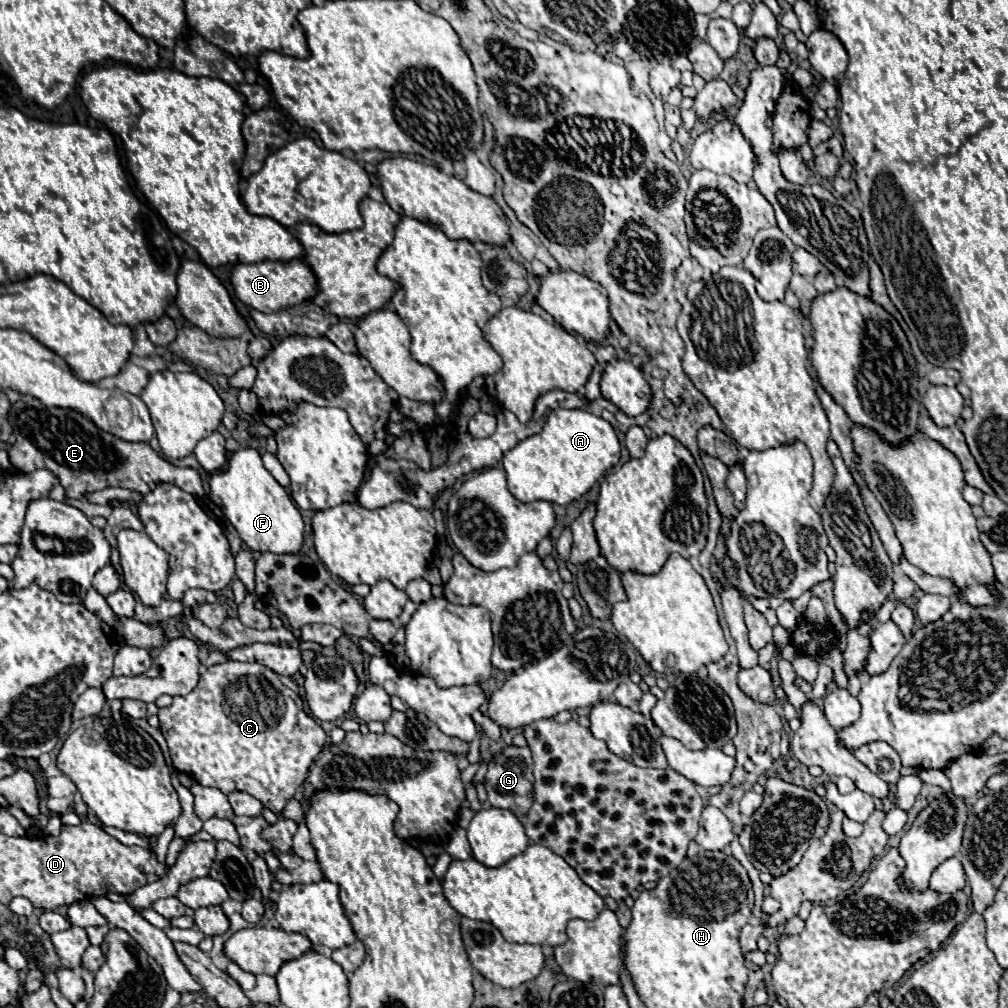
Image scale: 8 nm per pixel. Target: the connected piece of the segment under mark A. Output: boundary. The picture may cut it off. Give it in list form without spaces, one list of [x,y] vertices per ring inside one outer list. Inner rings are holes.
[[[556,408],[550,412],[542,432],[520,440],[504,454],[502,464],[508,476],[508,488],[520,502],[546,500],[552,504],[570,504],[582,498],[618,460],[618,436],[604,418],[588,410]]]

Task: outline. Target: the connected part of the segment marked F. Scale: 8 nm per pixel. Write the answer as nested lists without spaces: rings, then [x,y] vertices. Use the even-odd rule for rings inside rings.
[[[254,448],[234,452],[228,466],[210,478],[210,500],[222,508],[226,520],[238,530],[252,552],[296,554],[304,542],[304,520],[286,490],[266,472],[262,458]]]

